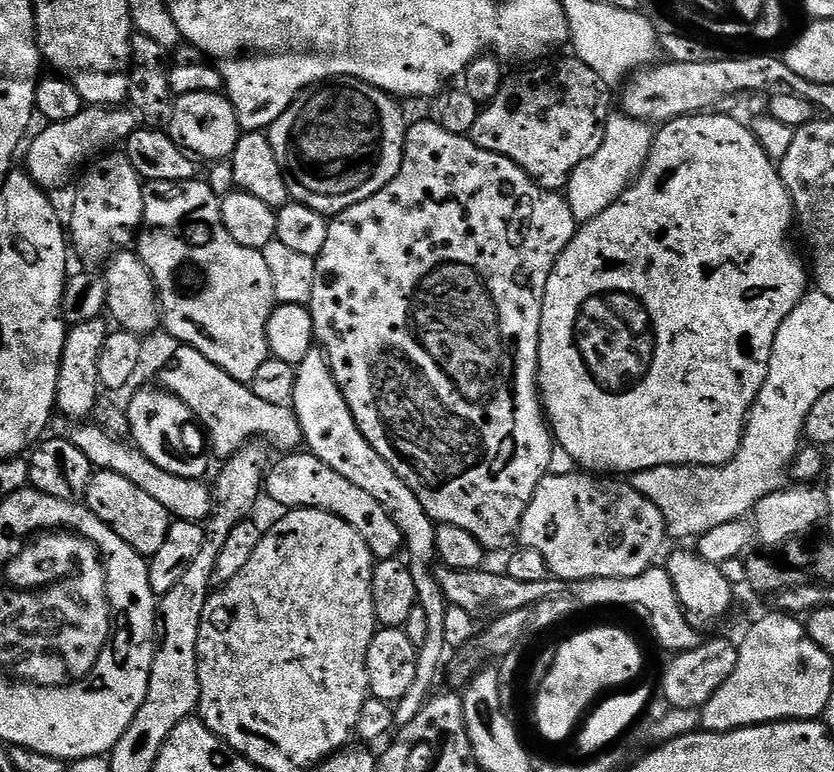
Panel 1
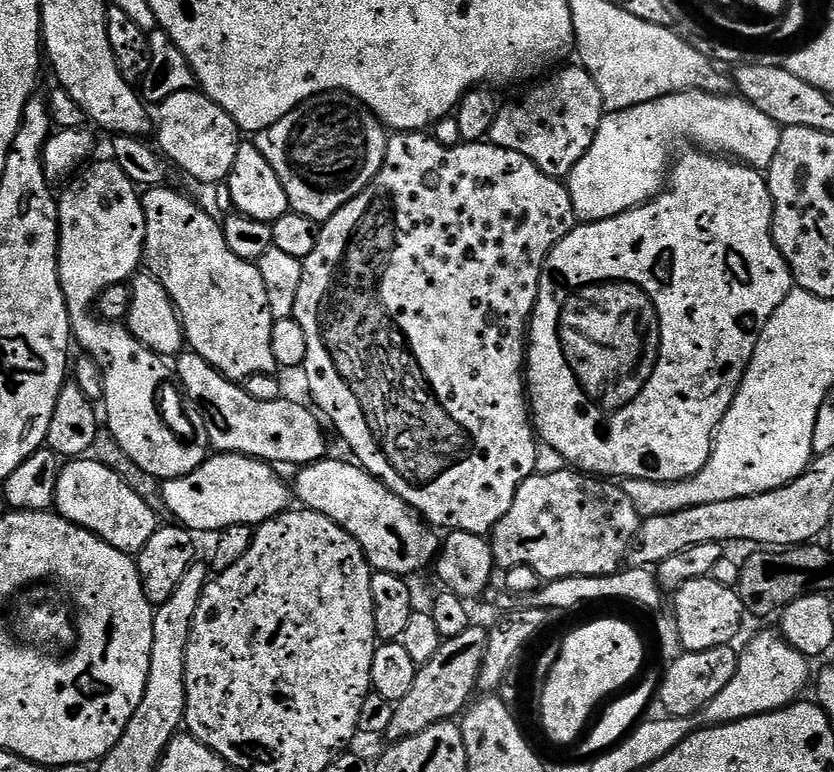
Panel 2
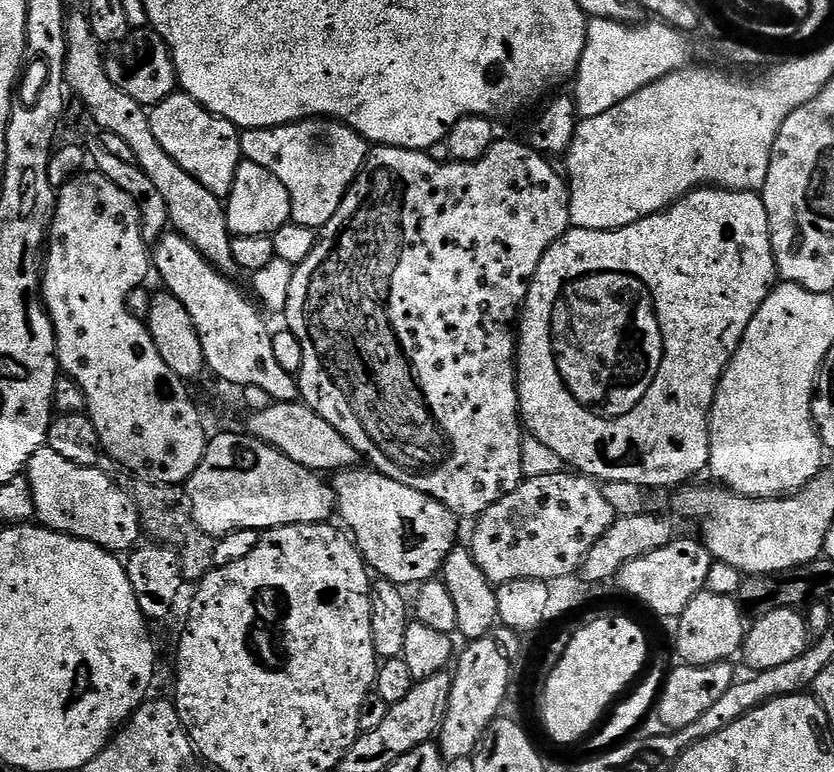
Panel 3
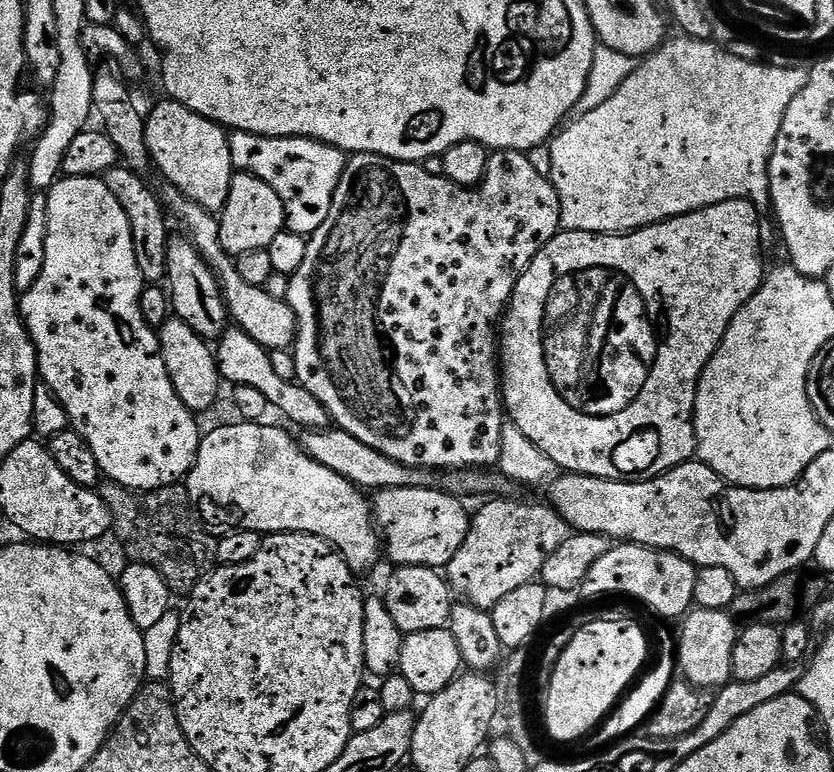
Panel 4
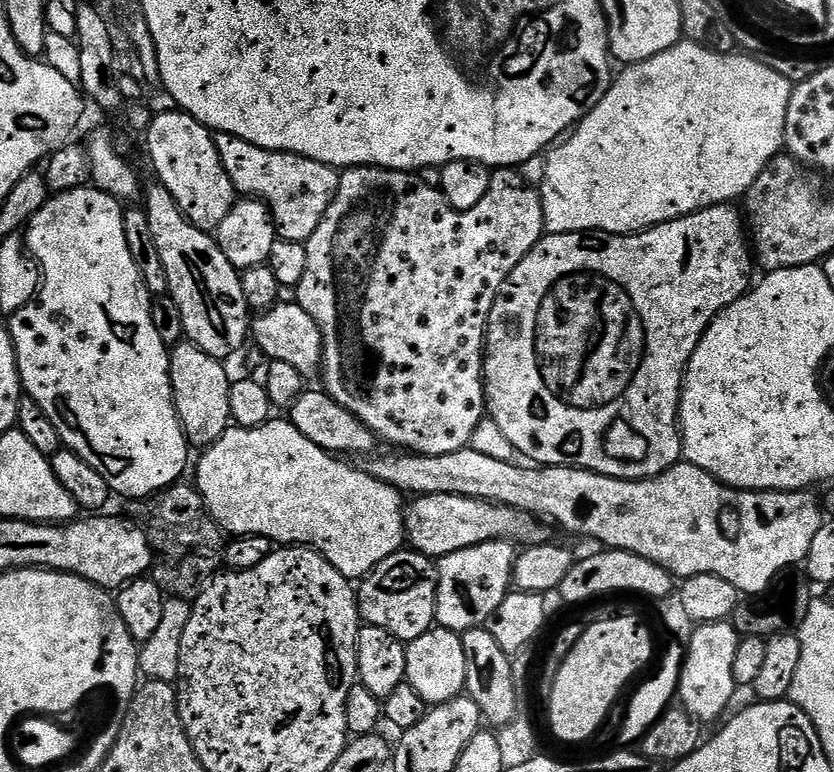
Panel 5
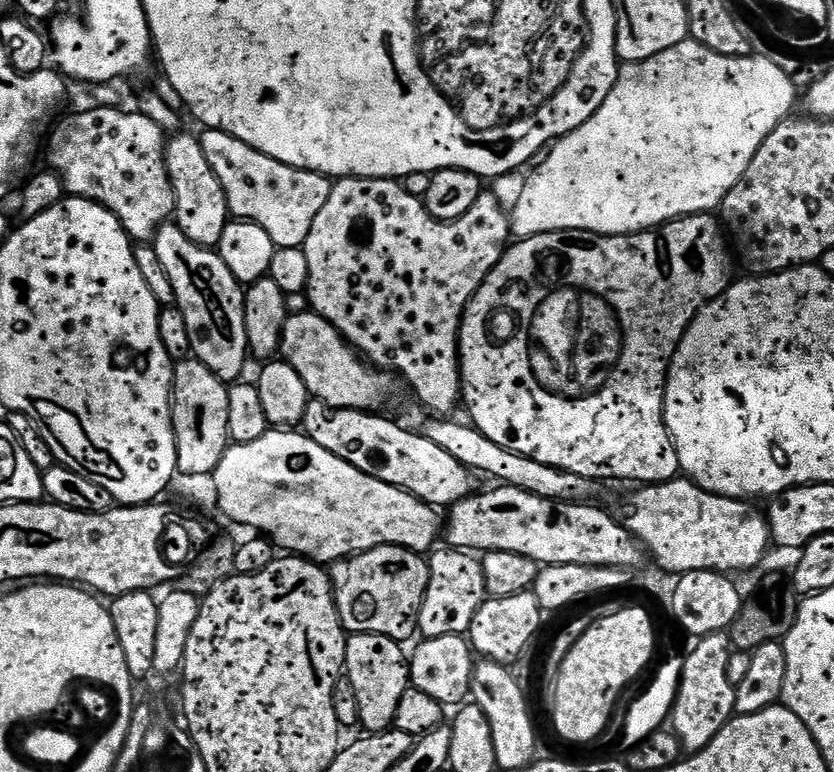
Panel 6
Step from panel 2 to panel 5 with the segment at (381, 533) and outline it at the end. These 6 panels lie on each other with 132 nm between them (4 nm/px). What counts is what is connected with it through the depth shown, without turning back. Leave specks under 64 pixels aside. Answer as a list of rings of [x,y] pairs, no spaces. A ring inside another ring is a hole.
[[[454,494],[415,497],[407,505],[404,527],[407,543],[429,558],[454,554],[458,550],[466,550],[470,546],[478,546],[491,540],[510,540],[520,546],[539,544],[542,540],[541,521],[528,512]]]

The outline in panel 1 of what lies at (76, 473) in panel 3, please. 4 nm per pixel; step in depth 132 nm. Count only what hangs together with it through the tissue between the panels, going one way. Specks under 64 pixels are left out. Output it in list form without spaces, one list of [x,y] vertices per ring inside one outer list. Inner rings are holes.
[[[93,471],[86,503],[90,510],[94,510],[94,514],[98,514],[98,518],[102,518],[102,522],[106,522],[106,526],[110,526],[110,530],[114,530],[114,534],[118,534],[118,538],[130,542],[130,546],[134,546],[134,550],[138,550],[138,554],[145,558],[158,554],[173,522],[166,506],[161,506],[143,490],[138,490],[130,478],[122,478],[122,474],[113,472]]]

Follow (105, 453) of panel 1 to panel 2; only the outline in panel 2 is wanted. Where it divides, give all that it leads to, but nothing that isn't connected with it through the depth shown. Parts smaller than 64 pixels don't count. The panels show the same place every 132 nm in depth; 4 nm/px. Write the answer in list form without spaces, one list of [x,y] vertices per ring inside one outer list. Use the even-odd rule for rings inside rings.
[[[221,452],[209,455],[198,470],[190,474],[180,476],[176,480],[165,480],[162,484],[162,501],[172,511],[172,516],[177,525],[183,526],[193,534],[209,532],[215,534],[230,526],[259,526],[289,511],[293,503],[294,492],[288,484],[279,476],[277,469],[266,460],[256,460],[253,456],[240,456],[237,452]]]

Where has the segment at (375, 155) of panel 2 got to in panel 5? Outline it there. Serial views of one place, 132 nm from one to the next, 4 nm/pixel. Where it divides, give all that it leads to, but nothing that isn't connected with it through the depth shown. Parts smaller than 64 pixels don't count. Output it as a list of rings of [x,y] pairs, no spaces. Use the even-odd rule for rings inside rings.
[[[218,132],[215,138],[218,158],[222,158],[222,166],[226,174],[230,174],[230,182],[237,193],[244,198],[261,200],[268,207],[279,239],[307,242],[314,230],[318,230],[326,210],[330,210],[338,194],[340,172],[305,156],[254,146],[234,134]]]

